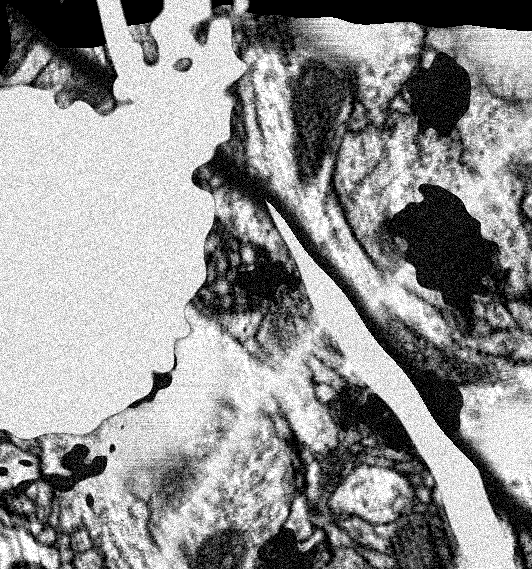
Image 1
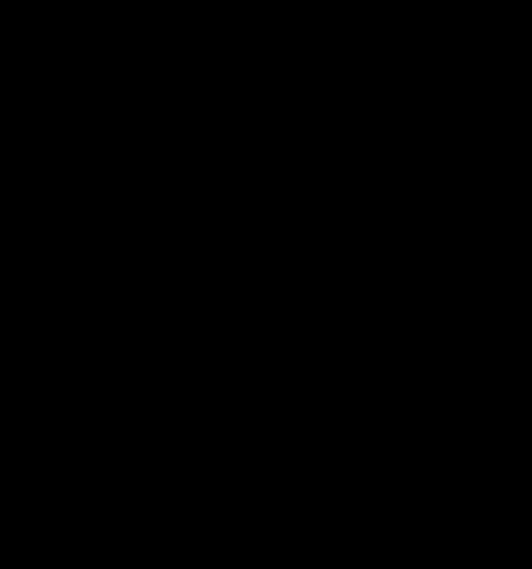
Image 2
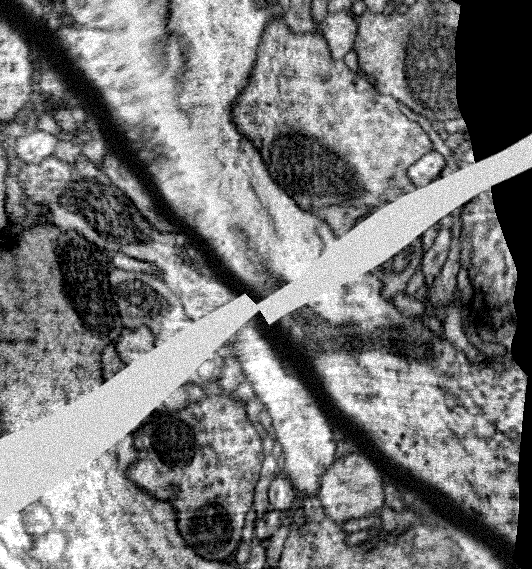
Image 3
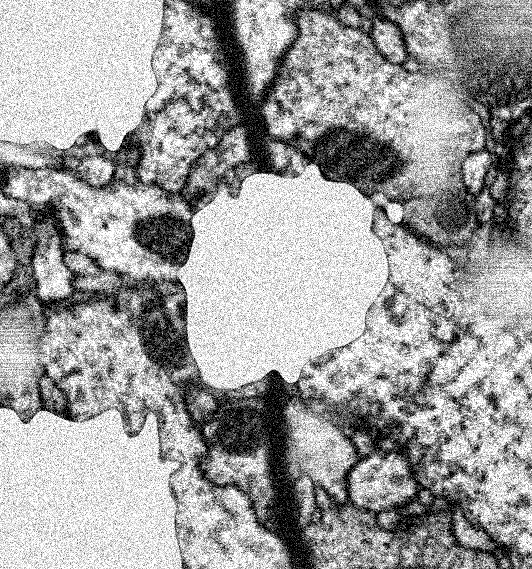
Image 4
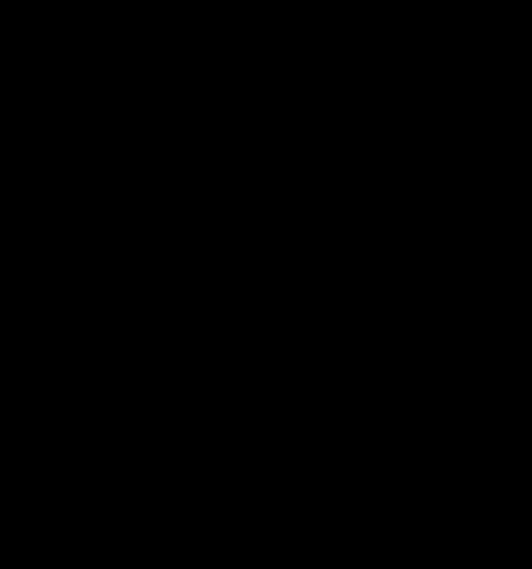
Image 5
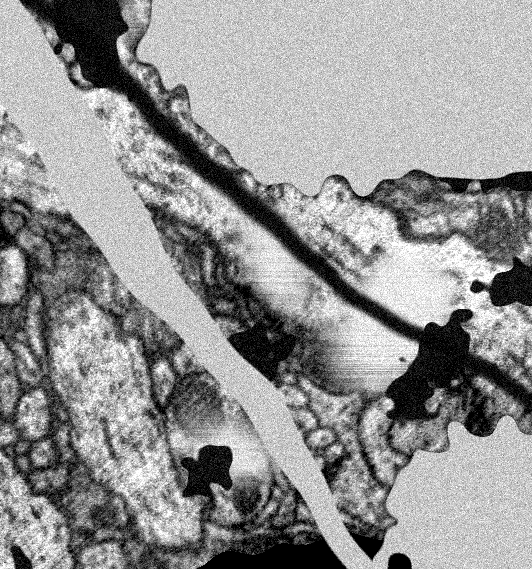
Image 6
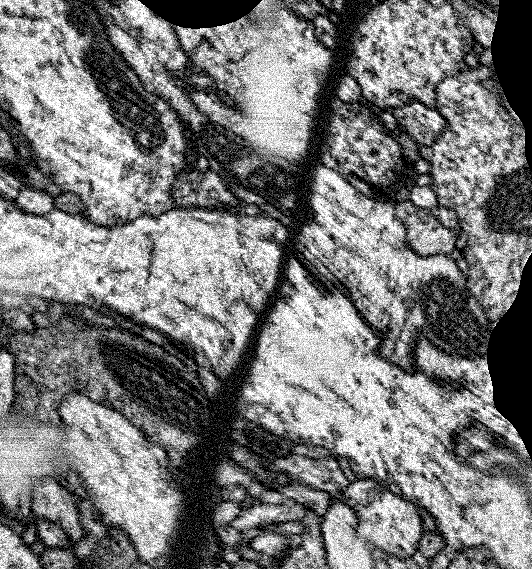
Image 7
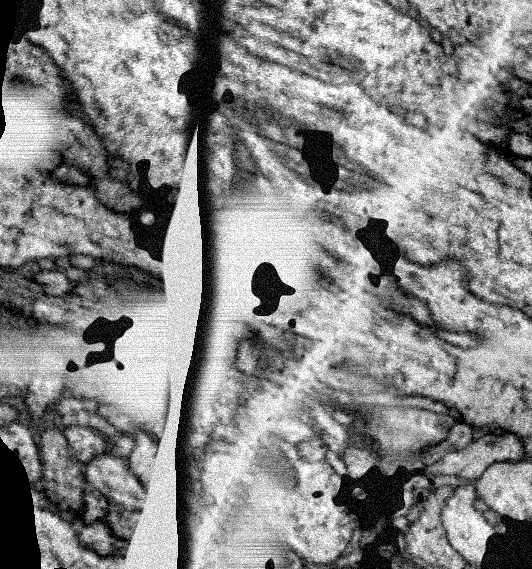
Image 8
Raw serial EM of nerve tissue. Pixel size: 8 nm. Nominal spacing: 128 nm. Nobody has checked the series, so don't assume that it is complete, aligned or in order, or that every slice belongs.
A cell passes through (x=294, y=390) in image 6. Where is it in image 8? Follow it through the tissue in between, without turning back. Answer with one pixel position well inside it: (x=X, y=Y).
(x=293, y=431)

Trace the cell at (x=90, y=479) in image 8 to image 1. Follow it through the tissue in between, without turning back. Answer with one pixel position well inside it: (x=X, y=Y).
(x=16, y=471)

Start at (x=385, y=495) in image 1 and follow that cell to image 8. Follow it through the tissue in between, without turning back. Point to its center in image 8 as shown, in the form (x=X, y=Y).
(x=515, y=490)

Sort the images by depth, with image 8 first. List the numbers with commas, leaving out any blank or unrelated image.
8, 7, 6, 4, 3, 1

